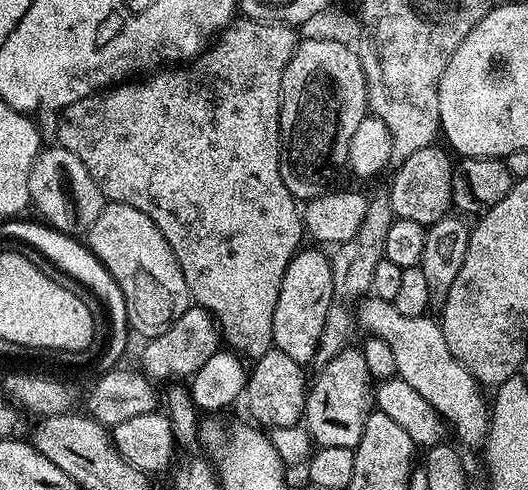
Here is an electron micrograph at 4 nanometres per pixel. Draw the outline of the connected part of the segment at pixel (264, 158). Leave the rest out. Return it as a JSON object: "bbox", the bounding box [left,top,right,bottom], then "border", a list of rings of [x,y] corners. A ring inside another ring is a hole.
{"bbox":[56,18,306,361],"border":[[[241,18],[233,25],[220,32],[218,38],[201,55],[196,56],[187,65],[175,69],[162,69],[139,81],[129,81],[113,85],[94,95],[87,95],[74,105],[59,112],[56,123],[56,135],[59,146],[66,148],[94,177],[98,189],[105,200],[134,205],[141,213],[146,213],[154,225],[158,225],[158,233],[166,237],[166,245],[174,253],[178,265],[182,269],[182,277],[186,277],[188,298],[195,306],[201,307],[212,316],[219,334],[229,348],[237,356],[248,361],[262,357],[262,353],[273,350],[272,326],[274,325],[274,305],[278,305],[278,293],[282,289],[282,277],[290,265],[293,255],[301,250],[303,239],[306,239],[304,221],[298,200],[292,196],[290,189],[282,181],[280,168],[280,94],[282,93],[282,73],[286,73],[286,65],[290,65],[290,57],[294,57],[298,35],[287,23],[270,23],[259,19]]]}

